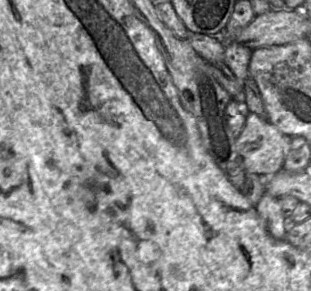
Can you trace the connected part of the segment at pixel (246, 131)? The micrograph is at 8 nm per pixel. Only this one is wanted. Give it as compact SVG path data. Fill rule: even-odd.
M248 111L243 130L236 139L246 172L271 176L280 171L285 163L290 138L265 117Z

